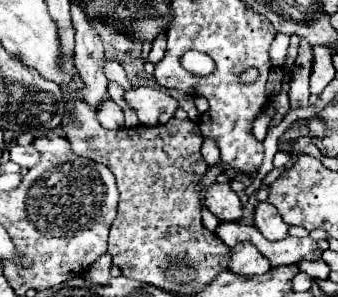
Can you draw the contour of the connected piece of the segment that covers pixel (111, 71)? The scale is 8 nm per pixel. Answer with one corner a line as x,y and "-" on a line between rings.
105,60
105,70
103,72
105,72
107,80
113,80
113,82
121,84
125,90
135,90
135,86
131,86
131,82
127,80
123,68
115,60

